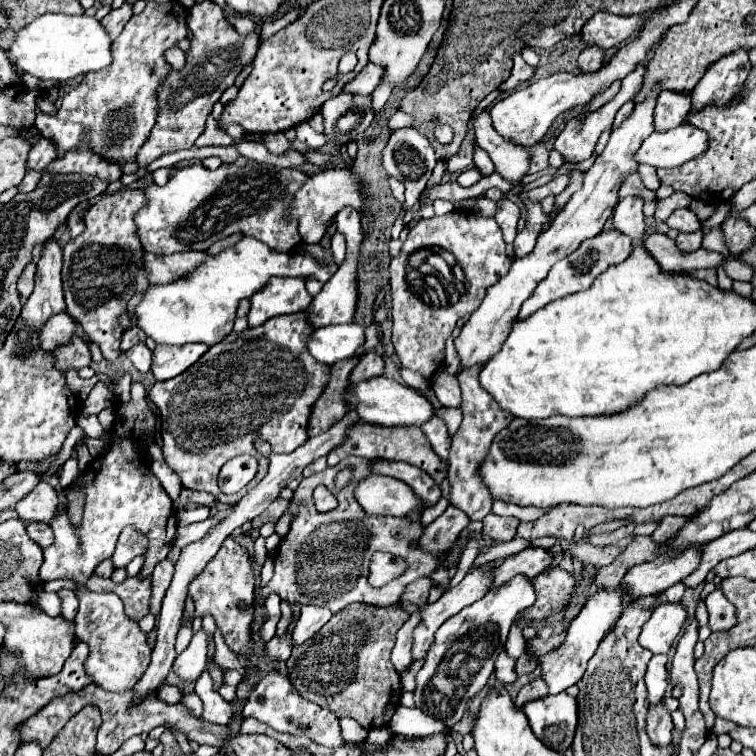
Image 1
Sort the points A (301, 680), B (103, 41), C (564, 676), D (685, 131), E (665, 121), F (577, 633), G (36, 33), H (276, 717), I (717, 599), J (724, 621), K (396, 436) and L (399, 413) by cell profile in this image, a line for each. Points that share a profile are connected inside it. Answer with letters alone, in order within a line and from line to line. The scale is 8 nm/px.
A
B G
C F
D
E
H
I J
K
L

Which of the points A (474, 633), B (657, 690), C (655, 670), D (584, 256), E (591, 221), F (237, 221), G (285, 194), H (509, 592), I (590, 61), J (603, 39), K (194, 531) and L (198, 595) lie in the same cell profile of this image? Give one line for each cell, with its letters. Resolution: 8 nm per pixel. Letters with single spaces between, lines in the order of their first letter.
A H
B C
D
E
F G
I
J
K
L

